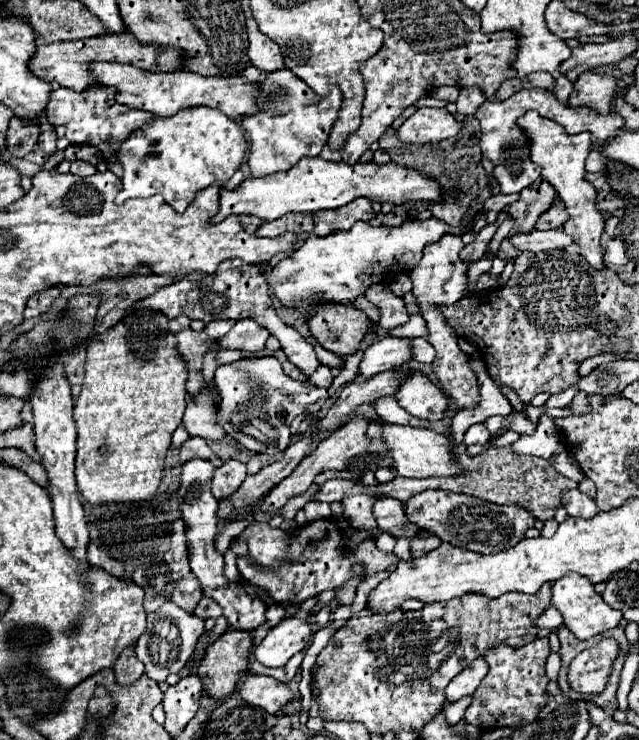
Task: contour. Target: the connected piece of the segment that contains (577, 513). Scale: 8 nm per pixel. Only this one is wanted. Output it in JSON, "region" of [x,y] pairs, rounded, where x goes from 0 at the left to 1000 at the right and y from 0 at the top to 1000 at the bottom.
{"region":[[[887,661],[881,664],[881,674],[878,674],[881,685],[887,688],[887,693],[894,699],[912,699],[912,701],[925,701],[934,696],[934,685],[931,685],[931,677],[909,666],[906,661]]]}

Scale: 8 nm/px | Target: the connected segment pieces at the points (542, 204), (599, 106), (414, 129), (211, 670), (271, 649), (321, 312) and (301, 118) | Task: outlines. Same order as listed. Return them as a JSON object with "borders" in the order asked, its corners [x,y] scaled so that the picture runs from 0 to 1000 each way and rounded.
{"borders":[[[[840,242],[831,253],[822,253],[812,261],[812,269],[797,280],[790,280],[790,285],[806,296],[800,315],[812,315],[812,312],[822,315],[837,309],[844,291],[856,285],[856,280],[862,280],[869,264],[872,261],[862,255],[862,250],[853,242]]],[[[915,96],[906,101],[906,107],[897,115],[900,120],[890,128],[890,142],[897,145],[922,142],[934,147],[937,153],[950,155],[959,145],[969,107],[947,99],[934,99],[934,96]]],[[[662,145],[653,147],[624,174],[621,185],[631,193],[681,193],[715,182],[721,166],[700,147]]],[[[368,850],[355,853],[349,864],[327,872],[308,901],[318,936],[324,936],[333,947],[355,945],[368,934],[374,912],[387,907],[390,874],[393,858]]],[[[443,836],[421,850],[418,861],[402,872],[399,891],[415,901],[446,901],[446,896],[484,869],[490,850],[480,839]]],[[[496,409],[480,436],[496,464],[524,480],[556,477],[577,442],[574,426],[549,409]]],[[[437,93],[412,99],[415,107],[405,112],[405,150],[380,158],[377,172],[390,182],[390,228],[396,239],[412,239],[430,231],[455,228],[474,209],[499,209],[512,193],[515,177],[534,147],[534,120],[521,118],[505,134],[474,107],[462,104],[455,93]]]]}

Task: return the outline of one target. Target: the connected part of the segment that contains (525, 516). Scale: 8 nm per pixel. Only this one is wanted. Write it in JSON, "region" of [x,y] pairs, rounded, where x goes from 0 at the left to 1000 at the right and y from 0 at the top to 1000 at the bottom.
{"region":[[[659,664],[637,677],[634,693],[640,704],[646,704],[659,715],[678,718],[690,731],[743,747],[790,745],[809,736],[822,726],[822,718],[837,707],[837,699],[812,682],[778,682],[706,664]]]}

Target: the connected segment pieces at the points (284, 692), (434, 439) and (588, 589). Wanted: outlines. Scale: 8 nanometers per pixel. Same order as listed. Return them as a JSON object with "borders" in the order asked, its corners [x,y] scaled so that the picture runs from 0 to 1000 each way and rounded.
{"borders":[[[[380,909],[377,912],[377,923],[371,936],[393,953],[412,955],[418,964],[433,964],[449,947],[459,945],[459,934],[418,912],[393,912],[393,909]]],[[[593,566],[593,569],[577,569],[571,591],[596,593],[603,599],[606,612],[615,620],[615,631],[618,631],[621,642],[631,642],[631,645],[706,645],[706,642],[721,639],[721,631],[709,623],[703,593],[674,580],[618,574],[618,572],[603,572]]],[[[894,774],[894,777],[884,777],[884,780],[872,782],[872,785],[865,788],[862,801],[865,801],[862,818],[865,818],[869,823],[875,823],[875,828],[881,831],[884,847],[887,847],[903,864],[925,864],[925,861],[944,855],[944,853],[950,853],[950,850],[966,847],[969,839],[972,839],[972,828],[962,826],[962,823],[956,823],[956,820],[941,809],[941,804],[931,801],[928,788],[925,788],[919,780],[912,780],[912,777]]]]}

